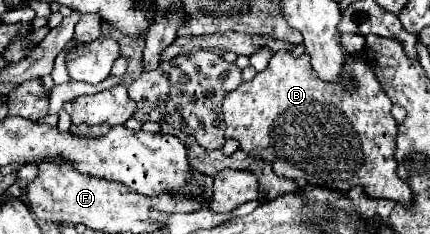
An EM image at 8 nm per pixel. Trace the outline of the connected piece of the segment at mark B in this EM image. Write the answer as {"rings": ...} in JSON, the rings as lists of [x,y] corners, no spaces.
{"rings":[[[279,50],[271,56],[269,60],[269,66],[263,70],[263,72],[257,72],[255,78],[251,82],[243,82],[239,88],[235,88],[233,92],[229,92],[225,98],[223,98],[223,120],[227,124],[227,130],[225,130],[225,136],[227,138],[235,138],[239,142],[239,148],[245,152],[245,154],[255,154],[259,156],[261,160],[269,162],[273,166],[273,172],[277,176],[285,176],[285,178],[291,178],[291,180],[299,180],[299,178],[305,178],[309,184],[313,186],[321,186],[321,188],[329,188],[329,190],[337,190],[341,194],[347,194],[353,186],[361,186],[363,192],[369,196],[369,198],[385,198],[385,200],[393,200],[401,206],[413,206],[413,192],[409,188],[409,184],[405,180],[401,180],[397,176],[397,162],[395,162],[395,138],[397,138],[397,120],[393,120],[393,114],[391,114],[391,100],[389,96],[383,92],[381,84],[377,82],[373,70],[361,62],[361,60],[351,60],[345,64],[345,76],[353,80],[353,88],[347,90],[343,86],[333,86],[331,82],[323,82],[321,78],[317,78],[315,70],[311,68],[311,62],[309,62],[309,56],[307,54],[301,54],[299,58],[293,58],[289,52],[285,50]]]}

